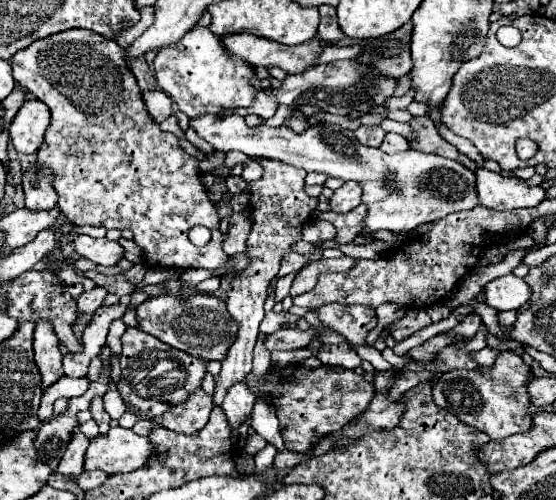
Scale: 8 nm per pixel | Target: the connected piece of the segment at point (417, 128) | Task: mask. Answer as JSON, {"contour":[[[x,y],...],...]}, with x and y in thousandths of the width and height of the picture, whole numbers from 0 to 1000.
{"contour":[[[759,230],[759,234],[745,234],[741,242],[734,242],[741,266],[745,266],[745,278],[737,278],[737,294],[748,298],[748,302],[759,302],[759,306],[784,306],[784,310],[795,310],[795,314],[806,314],[806,318],[817,318],[817,322],[827,322],[831,330],[838,330],[842,338],[856,342],[856,326],[831,310],[817,290],[809,290],[806,282],[795,278],[795,270],[788,266],[781,242],[770,234],[770,230]]]}

